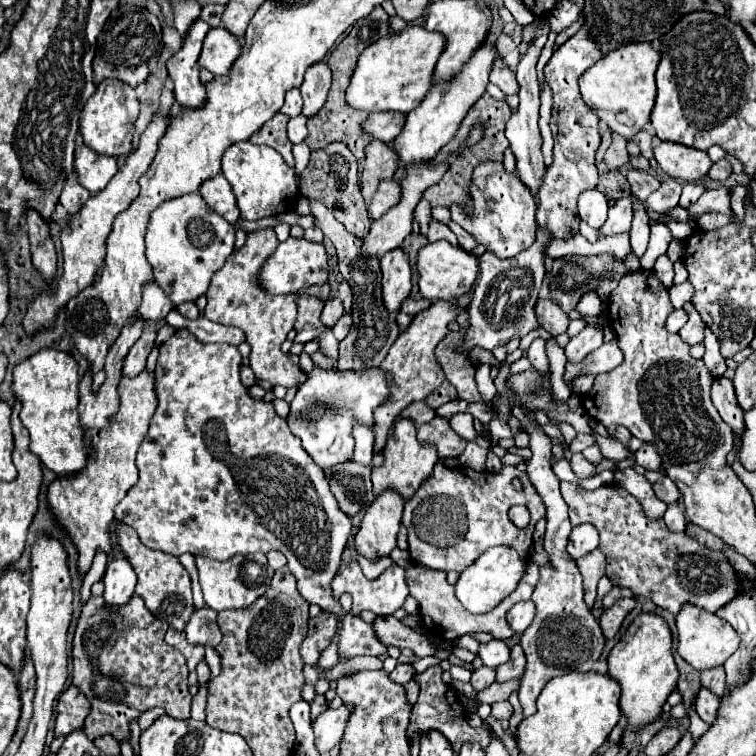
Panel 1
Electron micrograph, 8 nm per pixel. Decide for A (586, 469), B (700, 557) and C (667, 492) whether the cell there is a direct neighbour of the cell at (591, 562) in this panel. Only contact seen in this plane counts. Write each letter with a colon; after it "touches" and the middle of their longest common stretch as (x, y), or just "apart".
A: apart
B: touches (605, 559)
C: apart

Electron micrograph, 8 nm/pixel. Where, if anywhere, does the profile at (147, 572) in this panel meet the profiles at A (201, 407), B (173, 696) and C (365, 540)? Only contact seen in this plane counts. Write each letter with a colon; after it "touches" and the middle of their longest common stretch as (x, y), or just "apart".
A: touches (144, 543)
B: touches (150, 610)
C: apart

